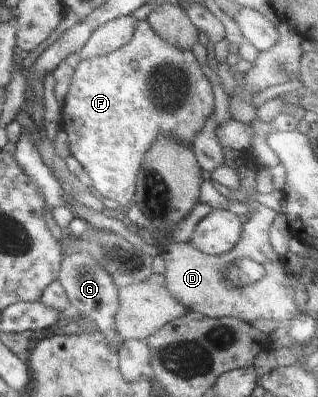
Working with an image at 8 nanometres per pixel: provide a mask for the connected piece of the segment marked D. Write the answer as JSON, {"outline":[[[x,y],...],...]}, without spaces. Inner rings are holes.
{"outline":[[[249,198],[248,221],[243,224],[239,241],[223,255],[205,255],[198,247],[189,243],[165,243],[159,249],[161,259],[165,261],[165,283],[169,293],[188,310],[196,311],[204,316],[222,318],[225,316],[243,319],[248,324],[257,319],[273,319],[282,323],[289,322],[296,316],[294,282],[285,273],[285,263],[273,251],[269,241],[269,228],[275,219],[275,210]],[[249,258],[260,263],[265,269],[265,277],[257,283],[245,287],[233,287],[225,275],[225,267],[235,263],[237,259]]]}

